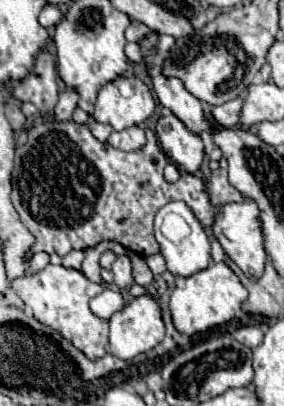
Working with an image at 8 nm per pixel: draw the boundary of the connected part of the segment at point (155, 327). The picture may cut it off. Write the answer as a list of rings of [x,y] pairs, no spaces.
[[[152,295],[136,297],[124,311],[114,313],[110,319],[110,347],[108,351],[118,359],[132,359],[144,351],[154,349],[164,339],[164,323],[158,301]]]

